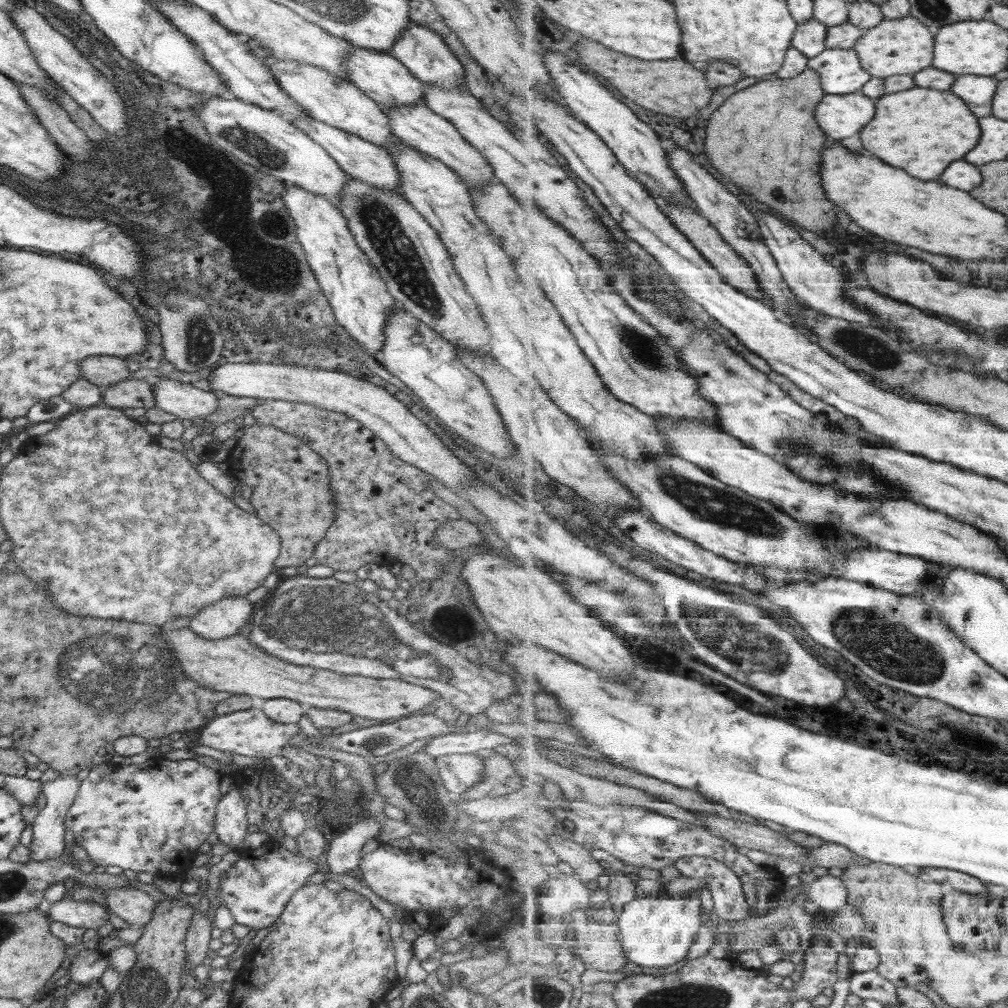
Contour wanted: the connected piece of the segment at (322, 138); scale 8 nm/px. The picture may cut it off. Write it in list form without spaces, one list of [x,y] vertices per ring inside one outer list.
[[[310,116],[296,117],[292,123],[310,136],[316,144],[320,144],[336,160],[336,164],[342,168],[346,175],[366,181],[366,183],[374,185],[378,189],[386,189],[386,191],[401,190],[400,174],[398,174],[396,164],[394,164],[394,160],[392,160],[392,156],[390,156],[386,148],[372,144],[370,141],[354,135],[354,133],[324,124],[322,121]]]

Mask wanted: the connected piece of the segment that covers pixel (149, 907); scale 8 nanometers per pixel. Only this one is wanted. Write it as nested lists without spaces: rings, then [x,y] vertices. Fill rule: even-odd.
[[[138,888],[110,889],[107,890],[105,899],[108,909],[133,927],[146,925],[152,919],[158,902]]]

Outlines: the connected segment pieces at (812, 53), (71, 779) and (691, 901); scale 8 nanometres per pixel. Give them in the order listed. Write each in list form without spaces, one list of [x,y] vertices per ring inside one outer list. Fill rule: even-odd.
[[[816,18],[801,23],[794,37],[793,46],[810,58],[820,56],[822,52],[829,49],[827,38],[830,27]]]
[[[76,775],[74,776],[60,776],[56,780],[50,780],[50,782],[42,783],[42,789],[44,796],[46,797],[46,806],[40,811],[32,825],[33,840],[30,843],[30,860],[32,861],[46,861],[52,857],[61,858],[65,846],[66,828],[64,822],[67,817],[68,810],[73,804],[74,798],[79,792],[80,782]]]
[[[699,891],[681,896],[661,897],[647,895],[634,900],[619,918],[621,939],[628,960],[642,967],[667,967],[690,954],[690,948],[696,944],[703,925],[702,898]]]

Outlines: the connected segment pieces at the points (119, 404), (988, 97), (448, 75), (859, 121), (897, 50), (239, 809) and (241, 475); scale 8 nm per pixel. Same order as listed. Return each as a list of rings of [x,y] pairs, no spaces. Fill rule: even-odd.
[[[128,378],[102,390],[107,407],[118,409],[155,407],[152,382],[145,379]]]
[[[967,74],[959,78],[952,92],[958,92],[958,96],[964,96],[966,103],[970,108],[974,108],[974,112],[978,112],[978,116],[992,116],[1000,82],[1001,80],[996,76]]]
[[[410,22],[402,35],[394,41],[388,52],[411,72],[412,76],[428,85],[442,85],[446,89],[467,89],[464,84],[464,68],[444,39],[430,28]]]
[[[864,91],[852,94],[827,94],[818,104],[816,117],[822,129],[832,140],[860,135],[862,130],[874,120],[878,102]]]
[[[914,15],[896,20],[886,19],[880,26],[868,29],[860,38],[855,48],[860,53],[862,65],[874,77],[884,79],[900,74],[918,74],[920,70],[932,66],[936,58],[936,34],[933,28],[926,26],[924,21],[918,20]]]
[[[241,789],[224,794],[215,809],[214,831],[219,837],[218,842],[224,842],[230,850],[240,852],[248,835],[246,814],[247,803]]]
[[[252,425],[243,428],[244,435],[229,451],[226,462],[229,465],[228,473],[246,482],[252,490],[250,504],[255,515],[264,524],[271,526],[280,537],[280,553],[276,559],[277,572],[290,567],[302,567],[306,560],[313,556],[314,548],[324,538],[324,534],[336,520],[336,506],[338,501],[330,491],[330,469],[326,459],[320,456],[308,443],[292,436],[279,428],[270,425]]]

